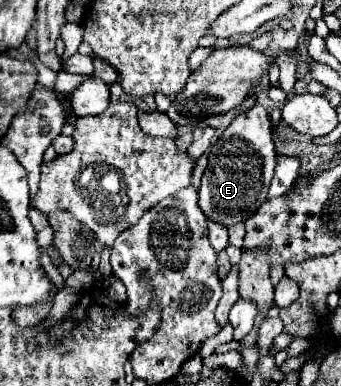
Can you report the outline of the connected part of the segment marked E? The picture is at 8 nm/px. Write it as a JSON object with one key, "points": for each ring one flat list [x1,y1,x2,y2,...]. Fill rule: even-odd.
{"points":[[254,104,242,118,234,118,208,154,208,168,202,176,198,204,208,220,222,226,244,222,268,196,274,174,276,148,272,140,272,122,262,104]]}

